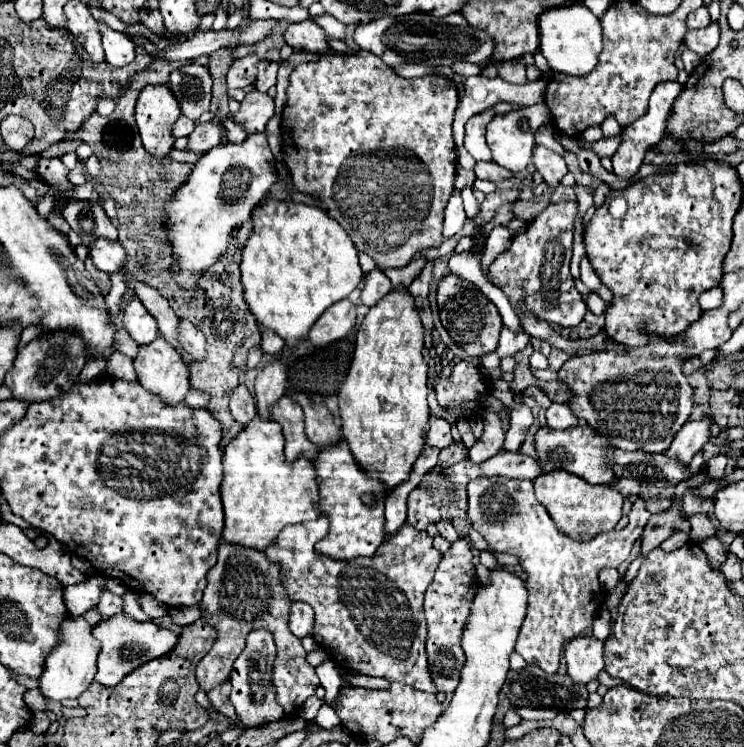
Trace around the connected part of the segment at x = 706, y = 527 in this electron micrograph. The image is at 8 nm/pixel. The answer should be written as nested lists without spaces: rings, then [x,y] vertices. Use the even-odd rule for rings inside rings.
[[[707,514],[689,515],[688,521],[691,526],[691,531],[689,531],[691,543],[701,543],[703,539],[717,537],[717,527],[713,525],[713,521],[710,521]]]

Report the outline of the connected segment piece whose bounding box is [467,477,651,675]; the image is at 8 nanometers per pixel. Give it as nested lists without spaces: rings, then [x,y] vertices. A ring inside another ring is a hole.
[[[479,477],[467,483],[467,515],[473,523],[473,529],[479,531],[485,541],[495,549],[495,551],[507,551],[517,557],[521,557],[521,567],[527,571],[527,591],[529,591],[529,611],[527,617],[521,625],[519,639],[515,651],[523,655],[523,659],[529,665],[541,667],[545,673],[557,673],[559,661],[561,661],[561,651],[567,641],[573,637],[579,637],[583,629],[587,629],[593,623],[595,613],[603,605],[603,593],[597,593],[595,585],[601,585],[597,579],[597,573],[605,567],[619,567],[631,553],[633,545],[637,539],[643,535],[643,527],[647,525],[647,519],[651,513],[645,509],[643,499],[637,499],[633,503],[633,511],[629,513],[629,525],[623,531],[607,531],[597,535],[595,539],[587,543],[579,543],[569,539],[565,533],[561,533],[555,527],[555,521],[549,517],[547,509],[535,499],[533,493],[533,481],[519,481],[519,479],[507,479],[507,477]]]

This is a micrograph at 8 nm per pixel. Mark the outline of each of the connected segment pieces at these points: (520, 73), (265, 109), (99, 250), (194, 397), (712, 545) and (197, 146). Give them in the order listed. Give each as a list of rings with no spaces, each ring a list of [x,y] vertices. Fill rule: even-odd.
[[[517,59],[517,61],[511,61],[511,63],[497,63],[497,73],[501,79],[509,81],[509,83],[515,83],[515,85],[525,85],[527,83],[527,77],[525,77],[525,65]]]
[[[253,89],[243,99],[239,113],[233,115],[233,121],[237,125],[241,125],[247,133],[261,133],[261,131],[265,131],[265,125],[273,115],[275,115],[273,97]]]
[[[95,239],[95,243],[91,243],[89,257],[93,265],[103,273],[117,273],[117,271],[123,273],[127,265],[127,253],[117,241]]]
[[[190,388],[184,401],[190,407],[206,407],[209,399],[210,396],[207,393]]]
[[[709,539],[709,543],[701,543],[701,547],[705,549],[707,557],[711,559],[711,567],[721,569],[721,563],[727,557],[727,547],[719,539]]]
[[[215,121],[199,123],[195,131],[189,135],[189,151],[207,153],[209,149],[221,145],[223,141],[223,127],[215,125]]]

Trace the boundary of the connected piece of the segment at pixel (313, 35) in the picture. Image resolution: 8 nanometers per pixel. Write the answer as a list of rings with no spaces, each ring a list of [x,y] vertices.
[[[311,21],[289,23],[283,33],[283,39],[293,49],[305,49],[309,53],[329,51],[327,41],[325,41],[325,31],[319,31],[319,27],[315,27],[315,23]]]

